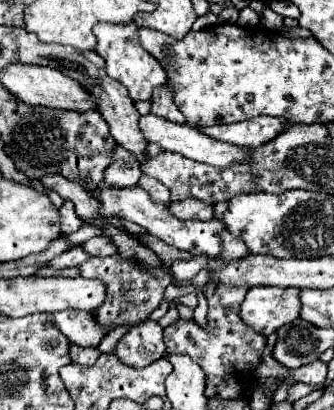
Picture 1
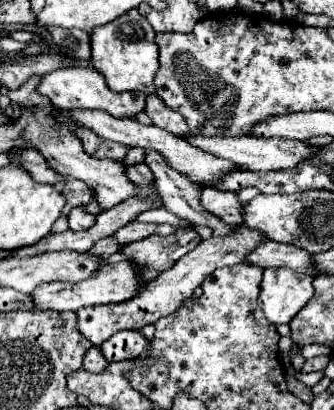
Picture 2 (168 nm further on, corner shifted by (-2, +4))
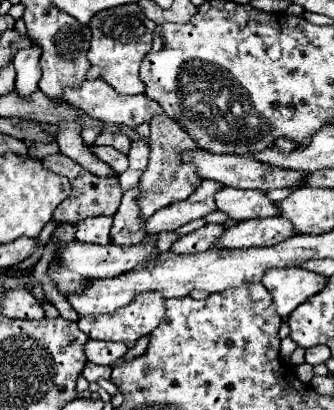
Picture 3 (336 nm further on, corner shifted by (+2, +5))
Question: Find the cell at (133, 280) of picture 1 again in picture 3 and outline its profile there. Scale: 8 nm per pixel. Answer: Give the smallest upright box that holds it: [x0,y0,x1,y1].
[170,224,224,254]

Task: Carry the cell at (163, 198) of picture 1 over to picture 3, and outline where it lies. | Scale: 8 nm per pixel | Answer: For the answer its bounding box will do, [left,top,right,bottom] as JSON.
[92,146,128,176]

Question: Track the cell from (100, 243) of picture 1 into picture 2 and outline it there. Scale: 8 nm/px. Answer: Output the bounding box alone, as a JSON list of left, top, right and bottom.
[114,221,156,245]

